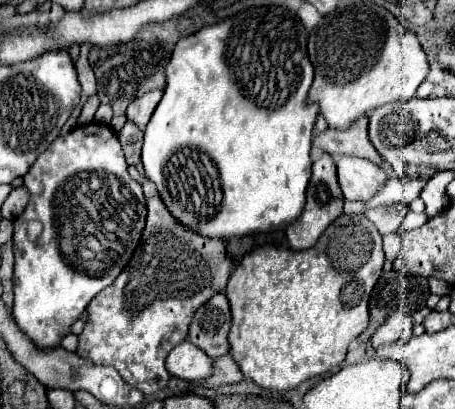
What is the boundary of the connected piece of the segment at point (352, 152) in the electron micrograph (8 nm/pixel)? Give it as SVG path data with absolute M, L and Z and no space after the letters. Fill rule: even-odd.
M367 118L357 120L347 132L335 132L327 128L325 132L313 136L313 146L321 148L327 154L337 154L337 156L359 156L365 158L377 166L383 164L383 158L379 152L373 148L369 136L367 136Z

